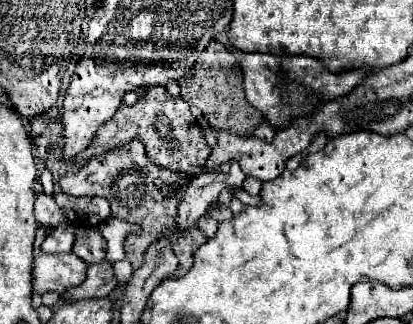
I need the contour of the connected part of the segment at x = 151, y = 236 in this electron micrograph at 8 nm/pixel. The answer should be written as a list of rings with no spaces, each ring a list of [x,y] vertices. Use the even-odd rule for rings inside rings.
[[[133,139],[127,145],[111,151],[111,153],[89,159],[87,165],[83,169],[79,169],[75,175],[67,173],[65,177],[61,177],[61,189],[63,189],[63,193],[74,197],[107,197],[109,203],[111,203],[111,215],[113,217],[141,227],[139,235],[129,233],[129,237],[125,241],[125,257],[133,265],[133,269],[139,269],[143,265],[143,255],[145,255],[145,251],[151,243],[159,241],[161,237],[169,237],[173,253],[179,259],[179,267],[171,275],[171,277],[177,279],[177,277],[183,277],[185,273],[189,273],[189,269],[193,267],[193,261],[195,261],[195,251],[203,243],[207,243],[209,237],[197,225],[193,225],[191,229],[179,231],[177,223],[175,223],[177,221],[177,207],[179,207],[179,201],[181,201],[183,193],[187,191],[187,187],[191,183],[191,175],[181,173],[181,189],[173,189],[173,193],[169,193],[165,197],[161,195],[161,189],[155,187],[157,179],[161,179],[167,185],[173,185],[173,183],[179,181],[179,175],[169,171],[169,169],[153,165],[147,159],[141,141]]]

